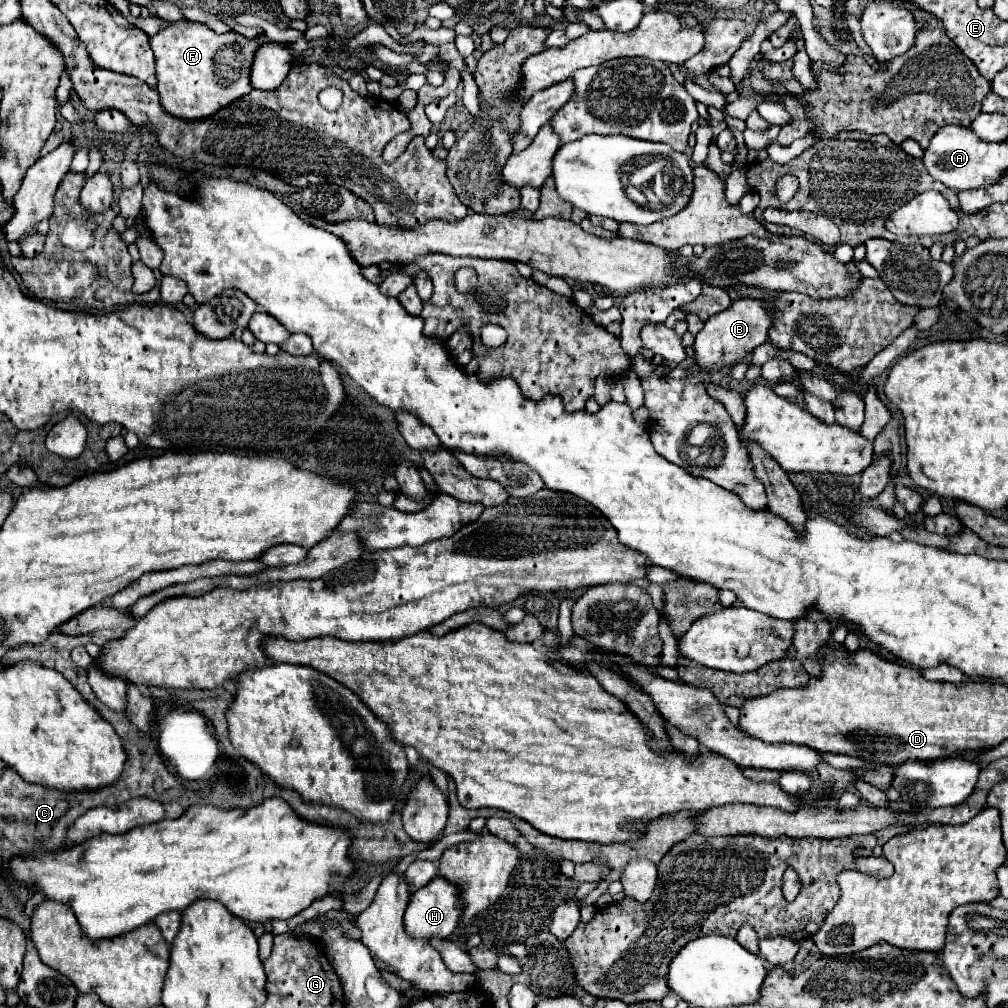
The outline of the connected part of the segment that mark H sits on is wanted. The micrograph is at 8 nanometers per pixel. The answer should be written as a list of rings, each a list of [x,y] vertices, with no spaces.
[[[433,878],[427,886],[417,890],[411,896],[411,902],[405,910],[405,932],[415,940],[431,942],[435,938],[449,938],[457,928],[457,920],[461,916],[461,900],[457,900],[457,890],[441,878]]]

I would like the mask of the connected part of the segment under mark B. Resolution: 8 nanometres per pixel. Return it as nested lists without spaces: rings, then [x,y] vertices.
[[[755,298],[735,300],[733,306],[727,308],[725,312],[711,316],[709,322],[705,322],[703,330],[695,336],[693,350],[695,350],[697,368],[713,374],[713,372],[719,372],[721,368],[737,364],[767,340],[769,326],[771,326],[771,314],[765,310],[761,300],[755,300]]]

